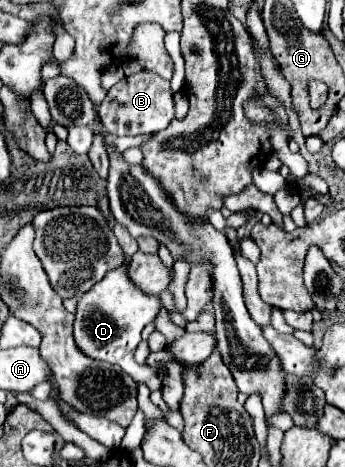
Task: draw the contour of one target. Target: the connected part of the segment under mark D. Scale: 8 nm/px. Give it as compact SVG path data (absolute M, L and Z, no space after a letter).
M127 264L107 272L103 280L95 284L89 292L85 292L79 298L77 312L75 312L75 326L73 326L73 336L81 352L95 360L105 360L111 364L121 366L133 380L145 382L149 390L159 390L163 382L163 372L159 378L159 370L149 370L141 368L137 362L133 362L133 352L137 344L141 342L141 330L155 322L161 310L161 298L155 294L145 294L139 290L133 280L127 274Z

